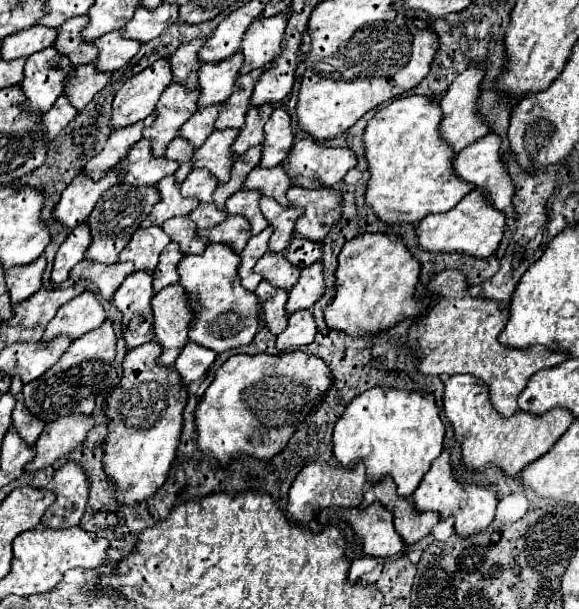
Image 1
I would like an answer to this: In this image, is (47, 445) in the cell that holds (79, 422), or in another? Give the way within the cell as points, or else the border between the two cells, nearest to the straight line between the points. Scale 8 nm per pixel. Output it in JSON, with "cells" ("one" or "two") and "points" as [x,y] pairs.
{"cells":"one","points":[[65,438]]}

